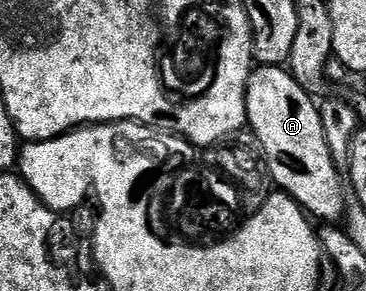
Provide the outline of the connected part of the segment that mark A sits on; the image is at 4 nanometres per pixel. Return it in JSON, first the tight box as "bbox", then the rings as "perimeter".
{"bbox":[246,65,348,224],"perimeter":[[[263,65],[251,69],[250,79],[246,85],[246,120],[249,129],[254,129],[254,134],[258,137],[256,146],[268,164],[271,183],[281,193],[295,198],[311,219],[323,218],[321,220],[323,223],[334,224],[346,213],[348,190],[344,185],[343,175],[342,178],[338,175],[341,174],[340,168],[334,163],[334,157],[328,148],[318,107],[319,103],[294,79],[289,69]]]}

